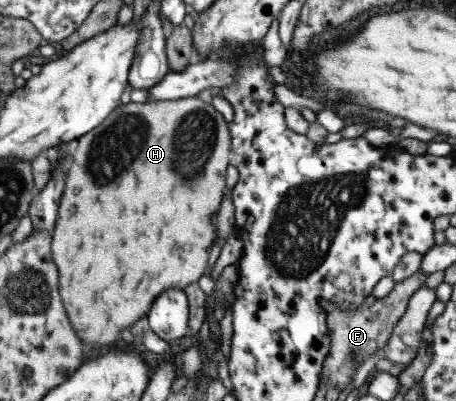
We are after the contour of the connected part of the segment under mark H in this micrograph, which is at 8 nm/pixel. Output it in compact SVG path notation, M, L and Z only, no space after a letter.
M184 97L176 100L154 100L144 103L130 101L124 105L119 104L96 128L79 136L71 144L70 161L65 172L64 190L59 198L56 216L56 226L51 232L52 262L56 262L58 272L58 294L62 298L64 310L70 318L70 324L74 326L76 336L86 342L84 352L98 350L98 348L111 347L118 340L118 330L124 326L130 326L136 322L142 314L148 312L152 300L162 291L168 288L184 290L184 286L198 282L203 277L206 269L209 251L213 246L217 235L215 226L210 222L210 216L214 218L220 208L222 189L224 188L224 174L229 164L230 135L227 122L223 116L214 110L211 103L203 102L198 97Z

